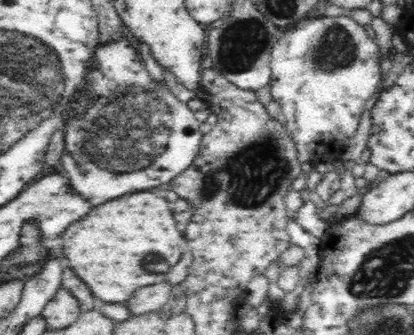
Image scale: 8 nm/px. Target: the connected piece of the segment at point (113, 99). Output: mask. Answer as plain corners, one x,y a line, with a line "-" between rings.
121,37
119,41
101,43
95,47
84,83
89,86
90,93
81,93
79,99
70,101
75,115
71,115
64,125
65,149
60,157
61,165
67,172
69,188
73,188
73,192
79,192
95,205
101,205
131,191
145,191
151,187
169,185
173,178
193,163
200,148
201,123
191,108
171,93
164,81
159,83
151,79
140,54
137,54
137,48
127,38

